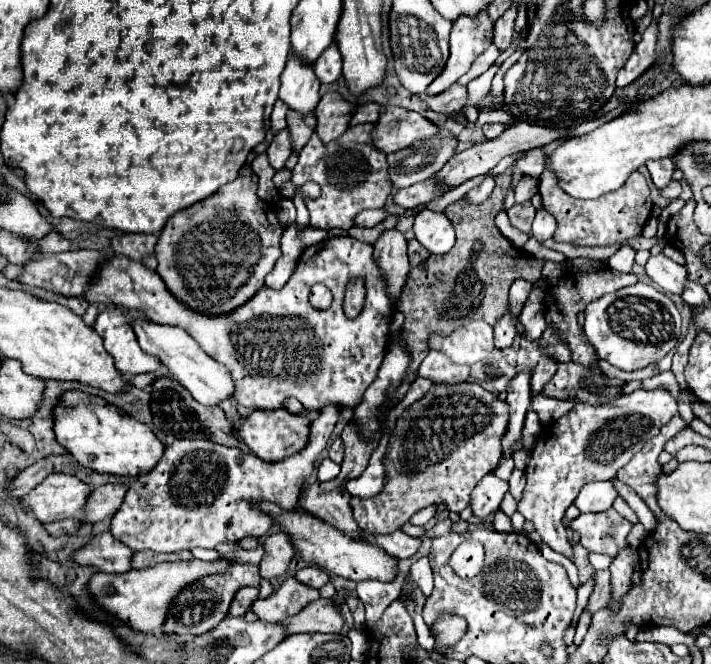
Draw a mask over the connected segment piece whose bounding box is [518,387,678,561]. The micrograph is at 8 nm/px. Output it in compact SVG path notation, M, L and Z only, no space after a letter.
M666 387L650 391L638 389L630 395L622 395L608 407L574 403L564 417L542 429L540 441L532 449L530 463L526 465L526 487L518 511L534 523L550 549L574 561L572 543L562 523L566 509L574 503L586 483L614 479L618 469L624 467L648 439L658 435L660 427L666 425L676 411L676 399Z

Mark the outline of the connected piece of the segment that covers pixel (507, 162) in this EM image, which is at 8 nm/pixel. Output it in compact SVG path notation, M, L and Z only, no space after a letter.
M519 152L514 155L509 155L507 157L503 158L498 163L498 165L496 165L496 167L494 167L494 169L491 169L490 171L488 171L488 173L486 173L486 175L490 175L490 173L492 173L494 175L503 173L504 171L506 171L506 169L508 169L508 167L512 166L514 161L516 161L518 158L524 157L524 155L526 155L526 153L527 152Z

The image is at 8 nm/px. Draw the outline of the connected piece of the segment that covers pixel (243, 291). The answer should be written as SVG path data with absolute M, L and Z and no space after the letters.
M242 167L240 175L232 183L220 187L208 199L194 203L192 207L186 207L184 211L178 211L176 215L172 215L172 219L168 219L156 243L156 271L166 283L166 289L188 309L204 315L226 315L250 301L264 287L264 277L272 271L274 263L280 257L282 233L284 227L280 227L276 219L276 207L258 199L252 169Z

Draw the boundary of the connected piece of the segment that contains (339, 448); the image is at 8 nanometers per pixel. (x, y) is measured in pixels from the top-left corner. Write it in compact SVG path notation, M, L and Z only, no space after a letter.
M336 439L336 441L330 445L328 457L330 457L334 463L342 463L344 459L344 443L342 439Z

